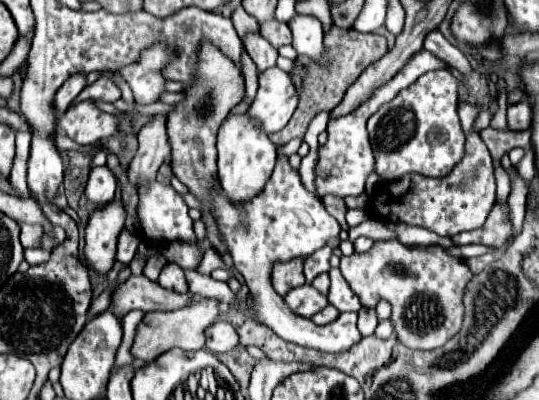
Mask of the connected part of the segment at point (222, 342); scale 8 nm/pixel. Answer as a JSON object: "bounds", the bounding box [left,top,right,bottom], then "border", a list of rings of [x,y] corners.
{"bounds":[205,320,239,354],"border":[[[217,320],[205,330],[205,348],[213,354],[217,352],[229,352],[239,344],[239,336],[235,328],[223,320]]]}

